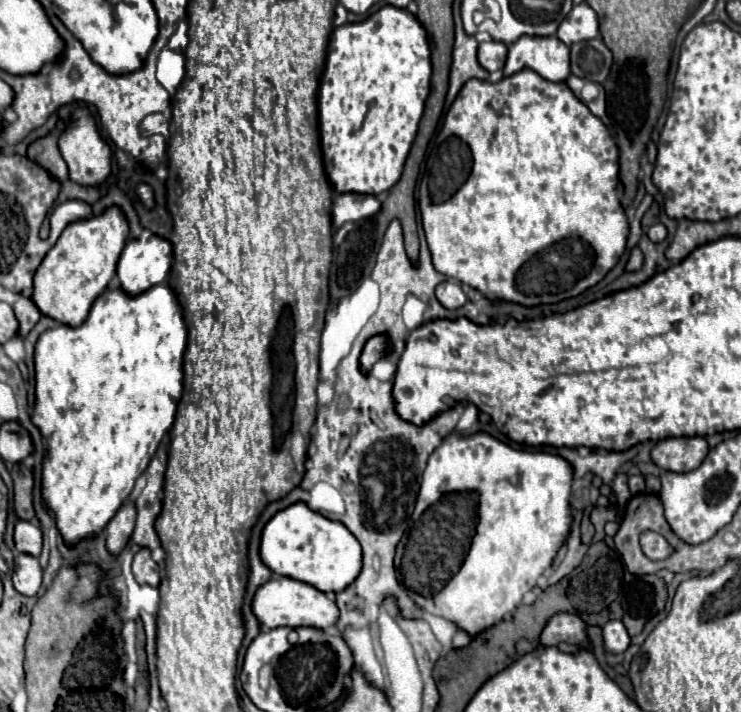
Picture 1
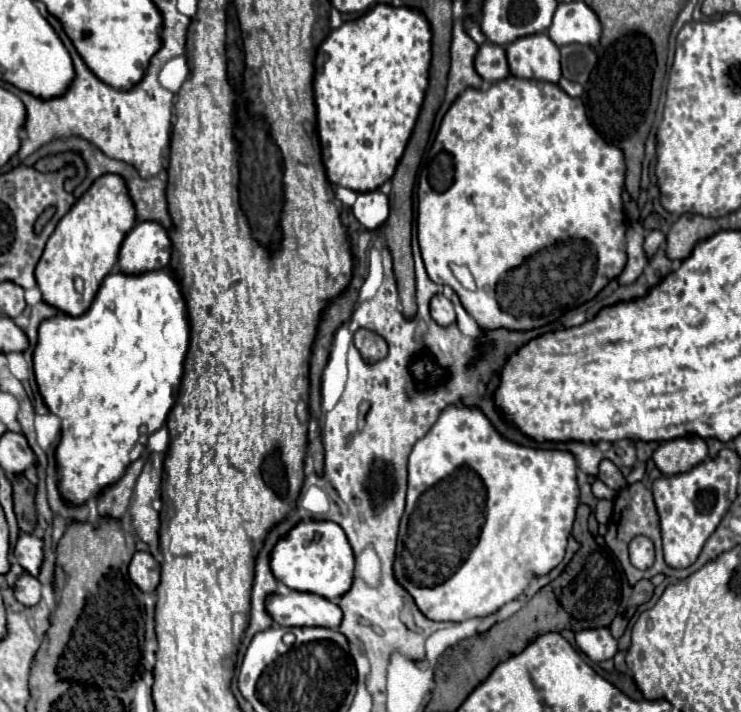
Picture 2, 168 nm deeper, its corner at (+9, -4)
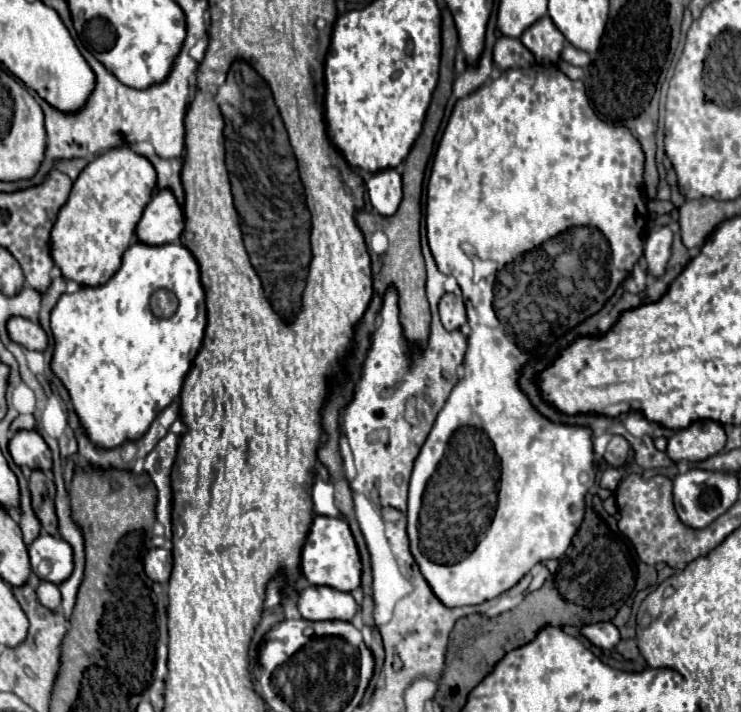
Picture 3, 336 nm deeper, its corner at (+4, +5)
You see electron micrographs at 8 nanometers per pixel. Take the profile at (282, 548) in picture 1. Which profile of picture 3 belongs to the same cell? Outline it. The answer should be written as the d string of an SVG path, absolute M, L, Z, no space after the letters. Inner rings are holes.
M320 515L314 517L301 553L301 573L311 585L327 585L347 593L361 587L361 557L345 519Z

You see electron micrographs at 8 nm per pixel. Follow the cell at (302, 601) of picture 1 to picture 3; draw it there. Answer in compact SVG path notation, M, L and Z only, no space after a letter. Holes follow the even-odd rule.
M309 585L299 593L299 613L309 621L351 621L359 611L351 593L337 591L333 587L313 587Z

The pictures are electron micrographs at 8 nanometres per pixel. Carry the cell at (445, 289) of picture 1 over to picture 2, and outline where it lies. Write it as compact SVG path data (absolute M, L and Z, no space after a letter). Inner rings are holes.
M436 294L430 302L430 314L440 326L448 326L456 322L456 312L452 302L444 294Z

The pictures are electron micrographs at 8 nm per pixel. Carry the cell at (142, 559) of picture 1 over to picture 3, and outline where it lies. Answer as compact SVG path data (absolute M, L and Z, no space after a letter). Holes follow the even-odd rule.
M157 547L145 555L145 573L155 583L167 583L173 569L173 555L169 549Z

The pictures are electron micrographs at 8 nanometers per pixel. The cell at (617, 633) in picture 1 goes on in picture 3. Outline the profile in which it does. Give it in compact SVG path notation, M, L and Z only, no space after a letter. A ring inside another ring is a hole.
M595 623L585 625L583 635L601 649L613 649L619 643L619 629L613 623Z

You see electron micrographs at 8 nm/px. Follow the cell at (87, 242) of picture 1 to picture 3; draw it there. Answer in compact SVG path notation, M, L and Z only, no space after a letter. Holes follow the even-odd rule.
M129 143L113 147L87 163L75 179L71 195L51 231L51 255L63 277L89 287L107 283L121 267L121 257L135 235L137 221L155 187L155 167L147 157L135 153Z

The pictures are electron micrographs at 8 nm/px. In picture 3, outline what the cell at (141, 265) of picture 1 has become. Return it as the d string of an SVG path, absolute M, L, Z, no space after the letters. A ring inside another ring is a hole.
M159 189L143 211L137 225L137 237L149 245L179 241L183 231L183 209L171 189Z

